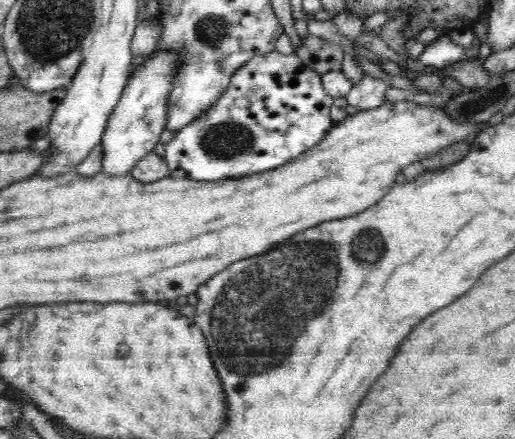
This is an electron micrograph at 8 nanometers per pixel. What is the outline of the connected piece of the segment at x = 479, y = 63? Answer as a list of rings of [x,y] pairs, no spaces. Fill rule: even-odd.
[[[476,56],[463,60],[459,59],[456,63],[444,67],[444,75],[456,79],[467,91],[483,88],[491,78],[486,68],[484,68],[486,58]]]

